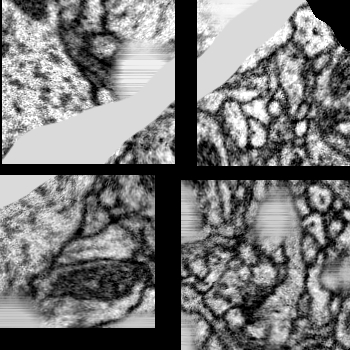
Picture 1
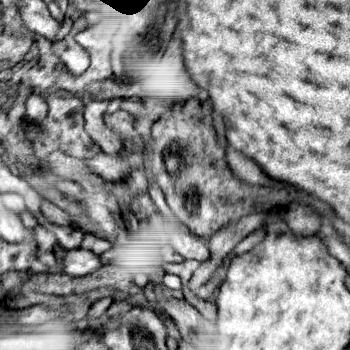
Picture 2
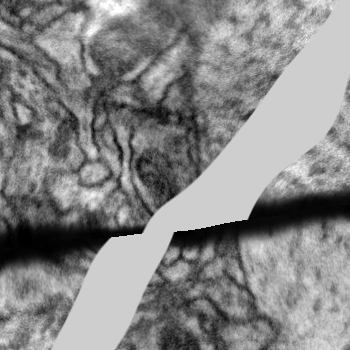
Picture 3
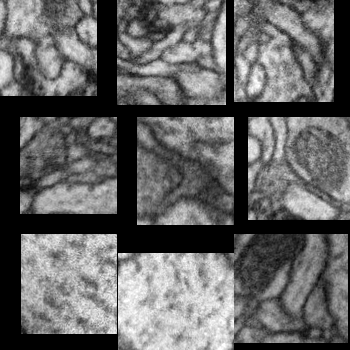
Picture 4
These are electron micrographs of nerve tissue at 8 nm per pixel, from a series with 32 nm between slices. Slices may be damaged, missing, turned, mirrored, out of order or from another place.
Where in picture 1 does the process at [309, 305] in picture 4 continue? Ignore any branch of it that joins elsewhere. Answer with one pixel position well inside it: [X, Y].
[96, 216]

